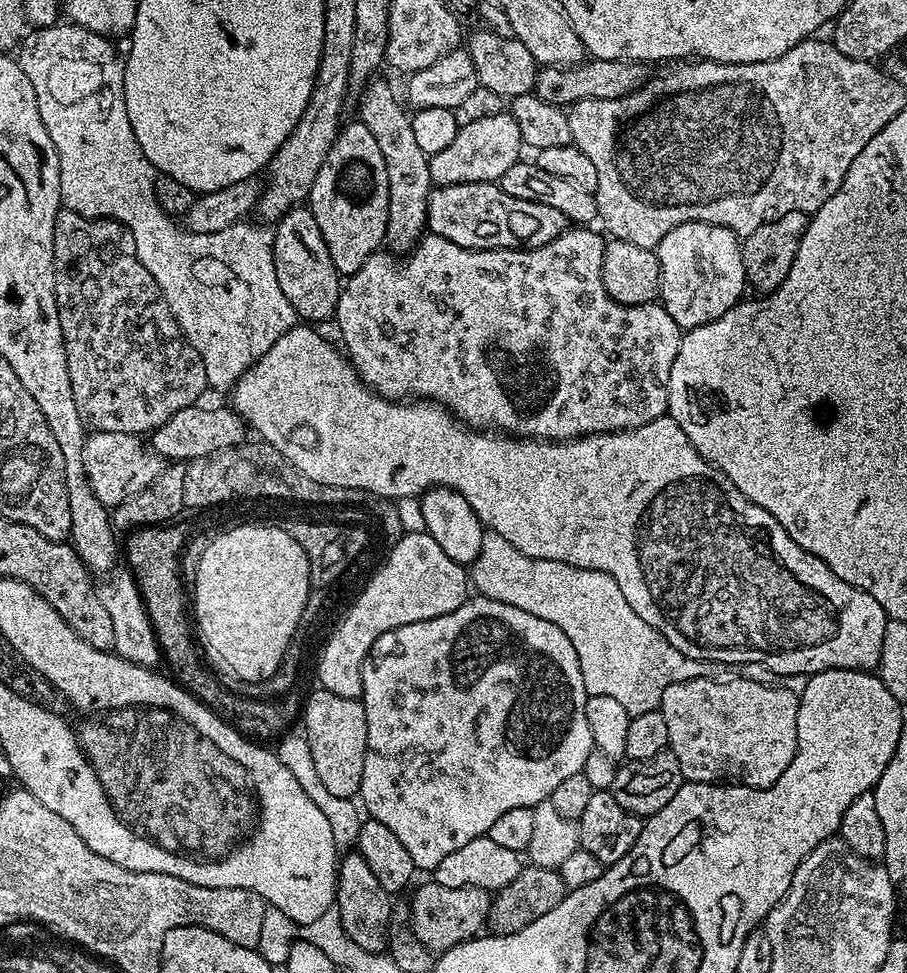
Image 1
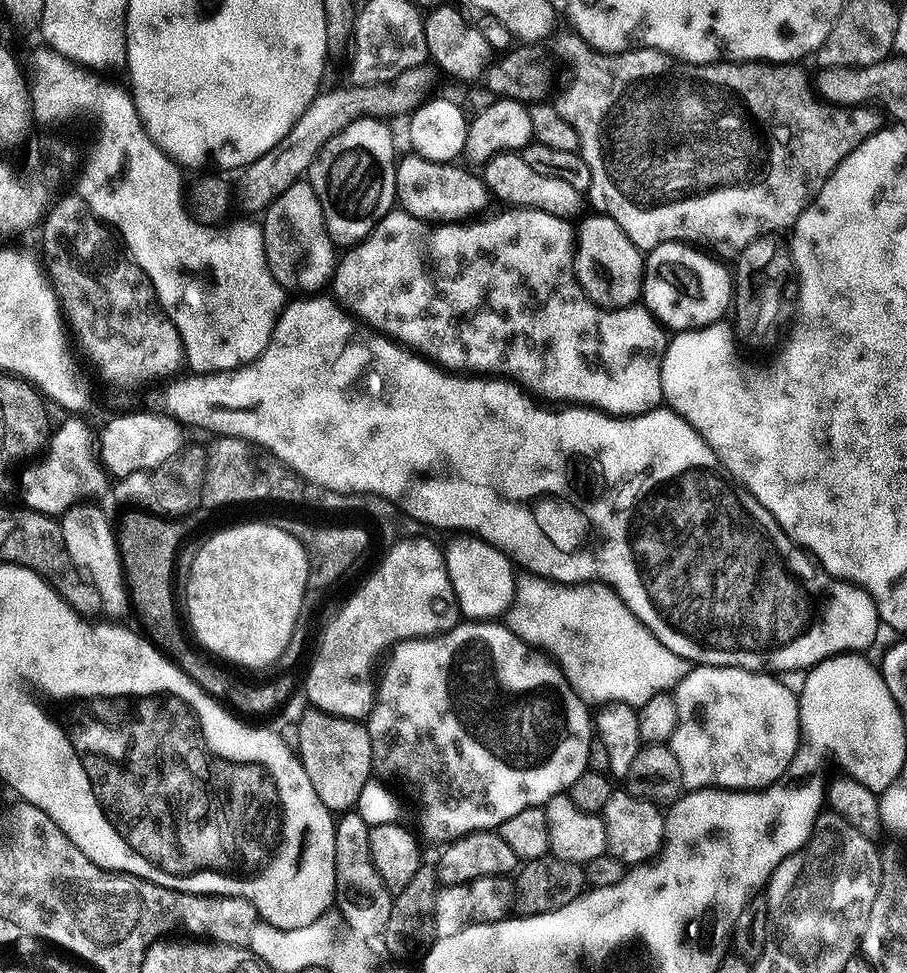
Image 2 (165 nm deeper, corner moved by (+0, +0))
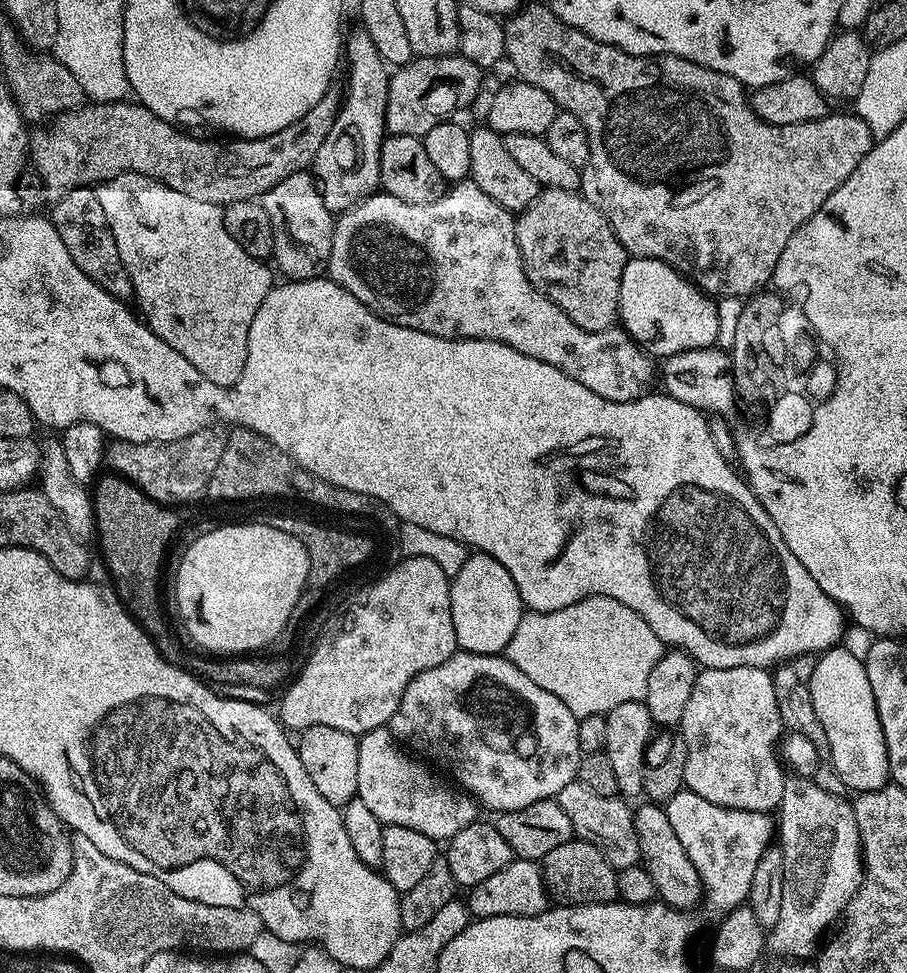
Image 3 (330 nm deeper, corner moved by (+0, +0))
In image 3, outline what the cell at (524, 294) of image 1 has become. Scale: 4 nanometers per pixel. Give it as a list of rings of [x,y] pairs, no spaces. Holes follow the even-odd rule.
[[[453,183],[443,196],[429,204],[402,202],[383,190],[367,196],[364,200],[359,200],[347,212],[339,213],[338,219],[335,221],[332,229],[332,253],[330,254],[327,275],[337,284],[341,284],[347,292],[354,294],[354,298],[358,298],[358,302],[365,304],[375,316],[380,316],[392,324],[406,326],[410,330],[422,330],[426,334],[434,334],[438,338],[446,338],[447,340],[496,340],[499,344],[505,344],[518,350],[524,356],[540,360],[543,364],[549,364],[562,370],[574,382],[582,382],[582,386],[586,386],[586,390],[594,390],[594,394],[598,394],[610,402],[630,402],[631,400],[641,400],[642,397],[649,395],[651,388],[648,387],[652,384],[653,357],[649,356],[640,345],[635,344],[627,332],[619,326],[613,326],[601,332],[582,330],[582,326],[570,322],[568,315],[558,307],[551,295],[536,289],[524,273],[516,241],[516,221],[513,213],[503,208],[498,202],[494,202],[494,198],[490,198],[490,194],[483,192],[474,183]]]

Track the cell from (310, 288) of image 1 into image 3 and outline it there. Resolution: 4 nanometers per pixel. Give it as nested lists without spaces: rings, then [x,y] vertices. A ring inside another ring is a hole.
[[[305,170],[302,172],[295,172],[290,174],[286,178],[282,178],[282,182],[278,182],[274,187],[269,188],[267,192],[264,193],[262,197],[262,203],[266,214],[270,218],[270,226],[272,227],[272,233],[274,234],[274,246],[272,247],[271,259],[276,260],[275,267],[278,269],[280,267],[281,277],[287,278],[289,281],[293,280],[314,280],[323,277],[328,271],[328,263],[330,262],[330,254],[332,253],[332,229],[334,227],[334,214],[326,206],[326,202],[322,198],[320,193],[320,185],[316,183],[313,173],[311,171]]]

